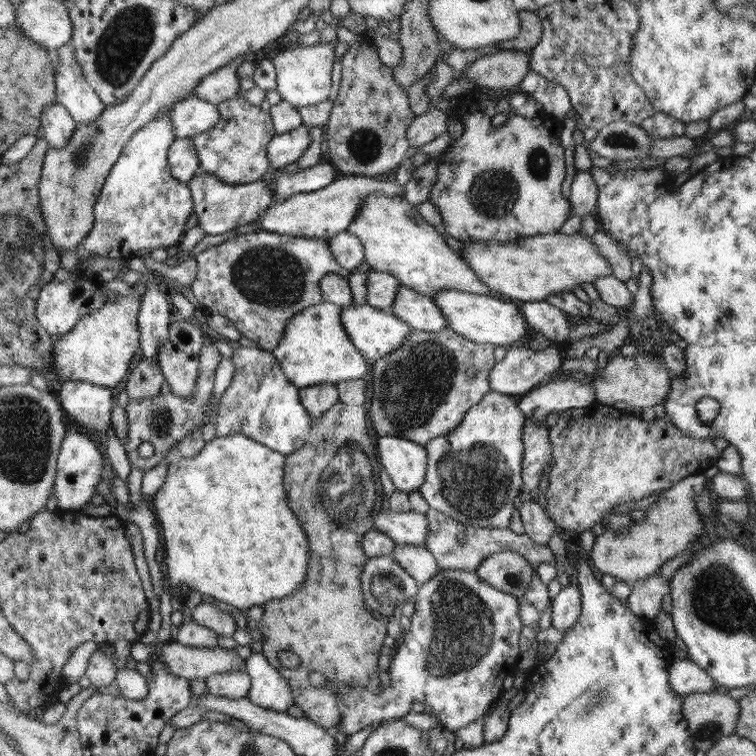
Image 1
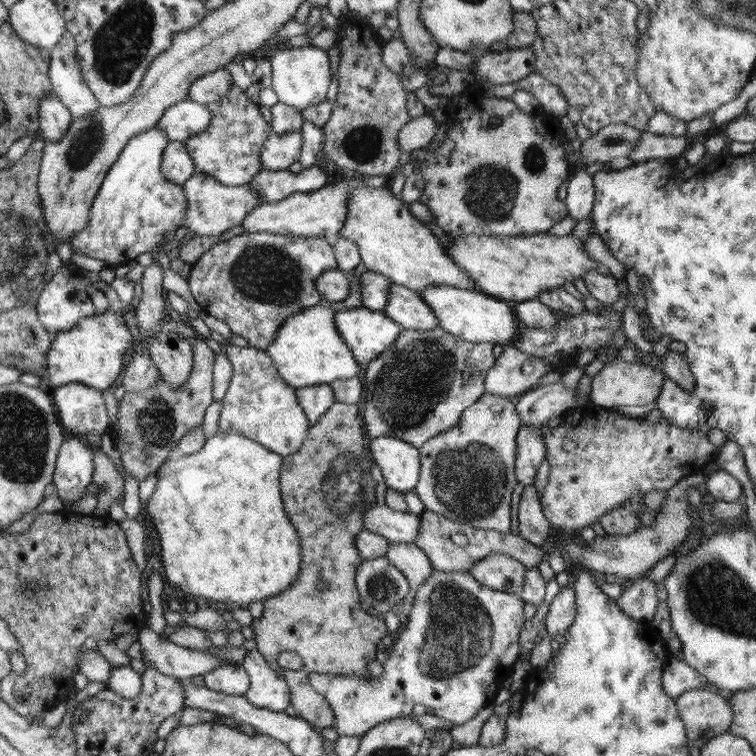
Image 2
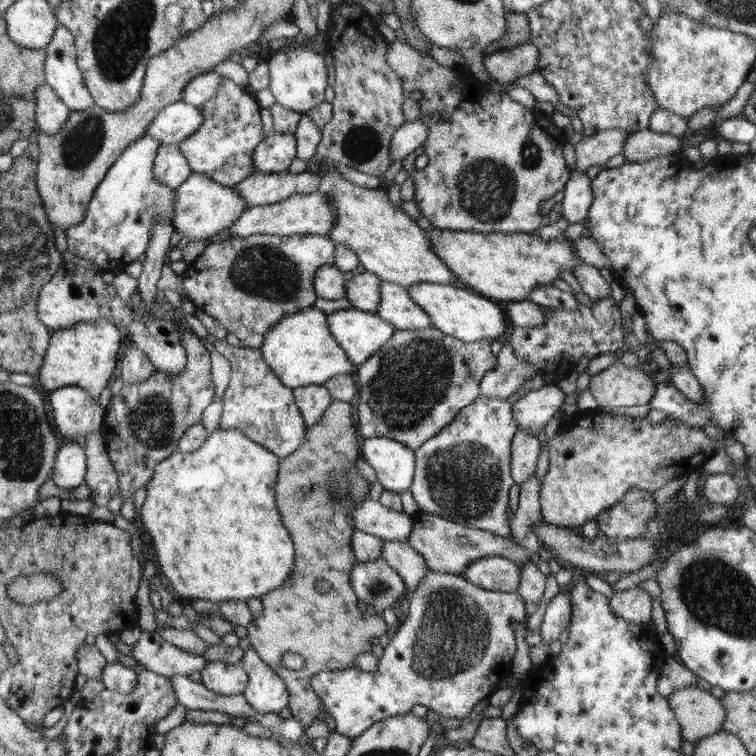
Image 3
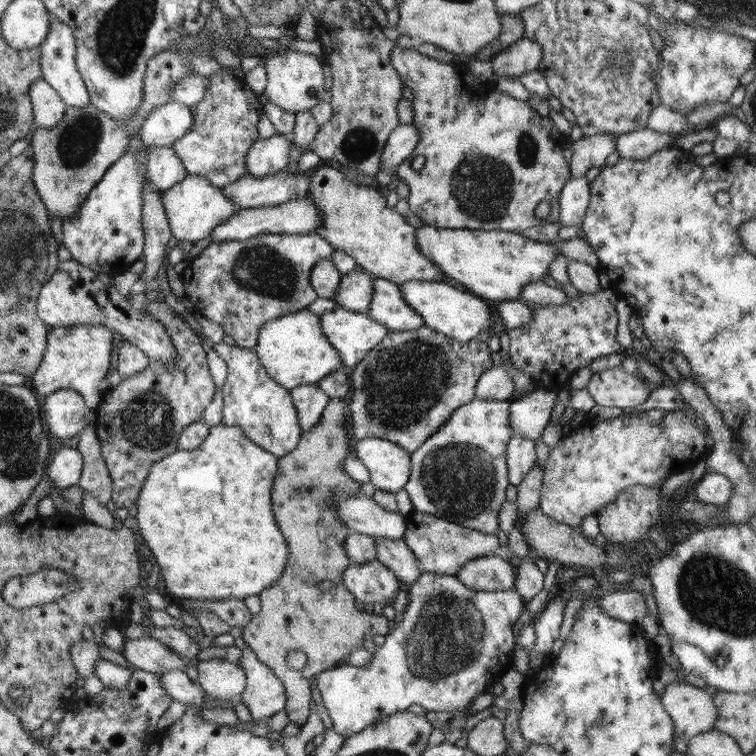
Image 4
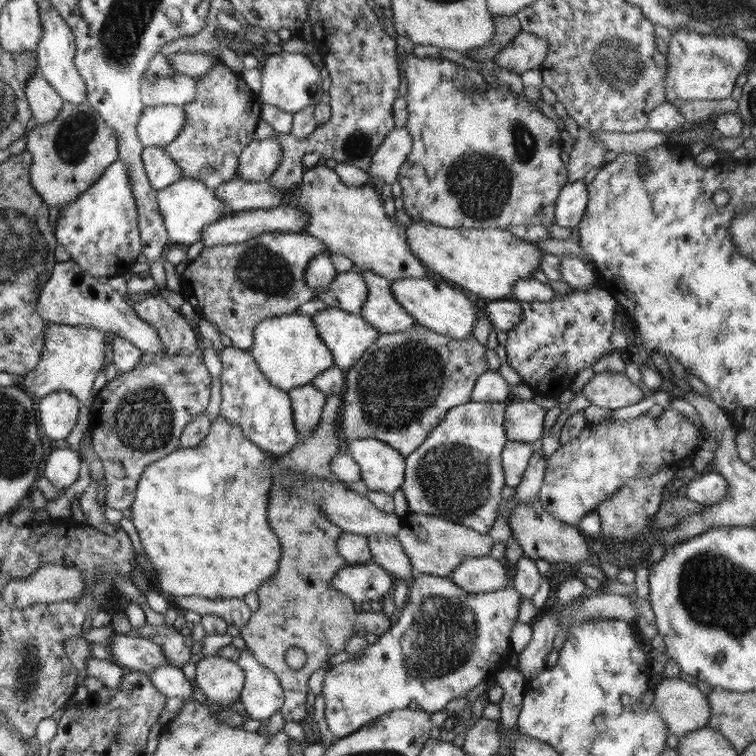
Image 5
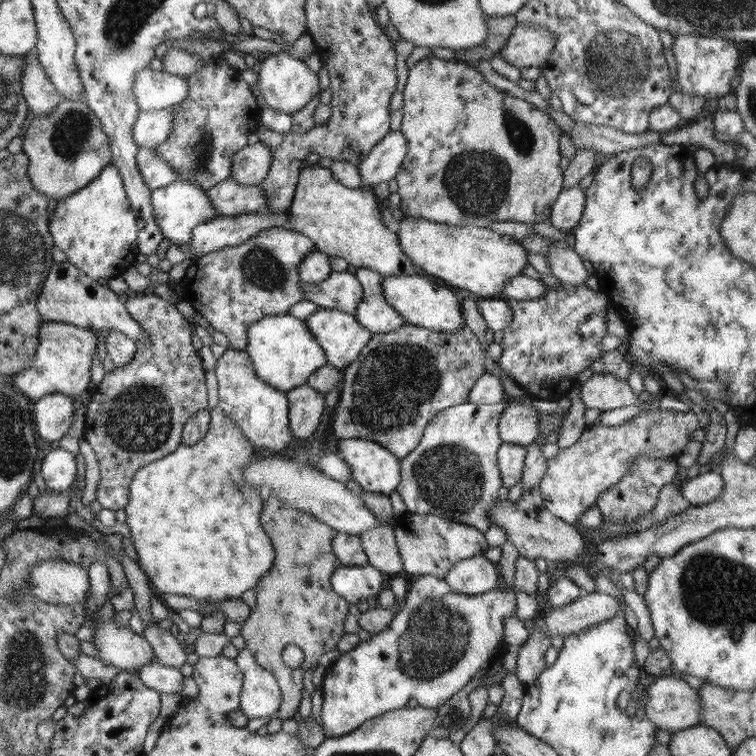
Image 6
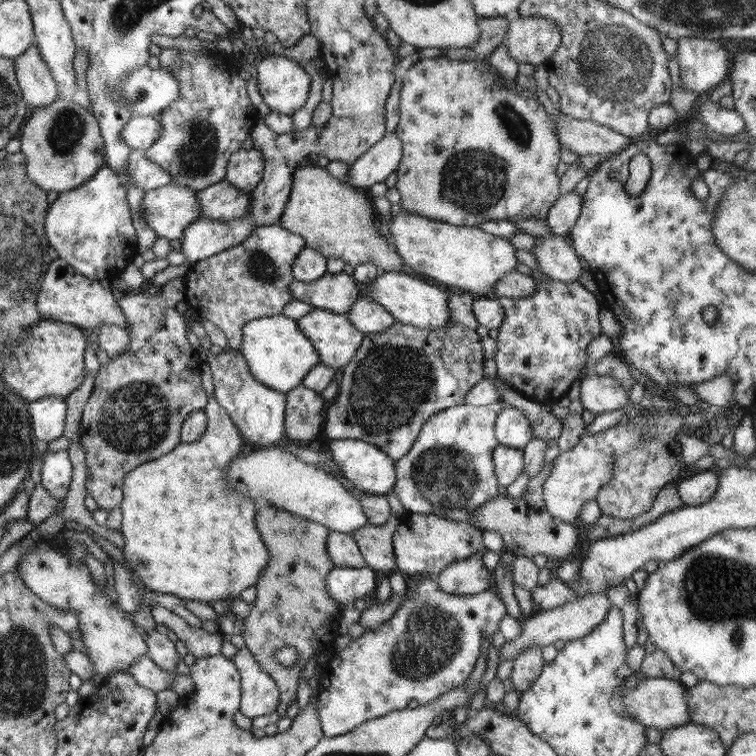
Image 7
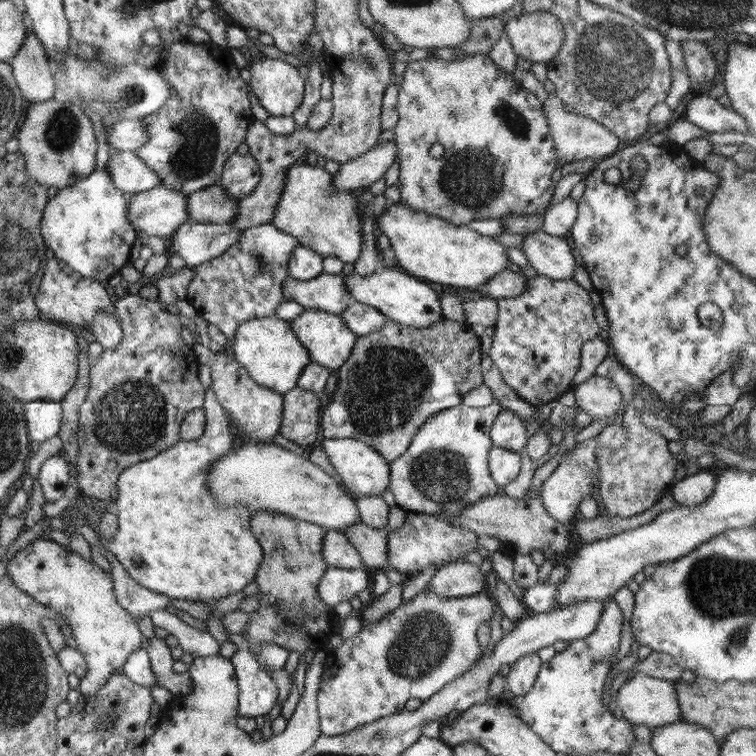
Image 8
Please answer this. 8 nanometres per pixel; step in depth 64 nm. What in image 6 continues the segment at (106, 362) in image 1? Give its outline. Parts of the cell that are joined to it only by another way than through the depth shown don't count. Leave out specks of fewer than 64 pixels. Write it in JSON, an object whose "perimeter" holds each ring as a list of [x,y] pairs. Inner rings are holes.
{"perimeter":[[[43,321],[38,330],[40,344],[36,348],[36,359],[29,368],[22,368],[8,376],[9,383],[17,391],[37,401],[47,394],[62,393],[69,397],[80,396],[88,390],[92,380],[92,361],[98,359],[98,336],[91,329],[68,323]]]}

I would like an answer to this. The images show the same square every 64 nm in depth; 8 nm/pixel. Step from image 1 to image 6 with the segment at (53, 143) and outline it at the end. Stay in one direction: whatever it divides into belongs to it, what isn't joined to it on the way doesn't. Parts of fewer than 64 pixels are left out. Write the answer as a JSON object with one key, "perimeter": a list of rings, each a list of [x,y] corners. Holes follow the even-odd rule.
{"perimeter":[[[36,52],[24,55],[26,66],[22,70],[22,91],[27,106],[36,117],[48,117],[64,98],[46,77]]]}

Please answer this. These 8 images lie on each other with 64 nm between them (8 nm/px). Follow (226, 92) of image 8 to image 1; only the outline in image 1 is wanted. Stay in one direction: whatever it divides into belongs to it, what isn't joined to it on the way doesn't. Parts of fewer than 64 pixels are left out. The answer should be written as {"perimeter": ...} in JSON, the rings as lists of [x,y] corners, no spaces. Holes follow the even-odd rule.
{"perimeter":[[[244,91],[237,98],[216,104],[221,118],[214,129],[191,137],[199,155],[200,166],[206,173],[216,175],[225,183],[245,185],[264,177],[270,169],[267,149],[275,135],[271,115],[260,106],[252,106],[243,98]]]}

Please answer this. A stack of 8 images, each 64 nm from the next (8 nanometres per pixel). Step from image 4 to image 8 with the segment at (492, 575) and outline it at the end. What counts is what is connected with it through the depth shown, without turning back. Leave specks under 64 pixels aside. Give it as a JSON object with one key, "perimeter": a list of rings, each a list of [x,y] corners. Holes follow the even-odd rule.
{"perimeter":[[[452,562],[440,567],[432,576],[432,581],[426,587],[438,594],[441,598],[454,598],[458,596],[471,596],[482,593],[487,589],[487,575],[482,574],[481,566],[470,562]]]}

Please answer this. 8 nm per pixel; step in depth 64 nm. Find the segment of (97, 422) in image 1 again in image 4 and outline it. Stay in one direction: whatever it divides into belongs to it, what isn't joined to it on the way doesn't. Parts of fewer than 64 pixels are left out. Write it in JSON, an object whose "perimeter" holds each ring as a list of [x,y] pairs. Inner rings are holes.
{"perimeter":[[[60,389],[41,399],[43,421],[48,423],[50,434],[58,438],[72,438],[96,424],[96,409],[86,405],[84,397],[74,389]]]}

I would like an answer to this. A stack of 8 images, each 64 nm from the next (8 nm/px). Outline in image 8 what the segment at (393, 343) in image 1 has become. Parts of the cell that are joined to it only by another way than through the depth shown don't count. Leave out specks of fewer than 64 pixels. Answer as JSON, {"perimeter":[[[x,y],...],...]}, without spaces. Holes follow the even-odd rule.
{"perimeter":[[[307,309],[290,320],[290,327],[296,333],[296,337],[300,339],[302,345],[308,349],[311,355],[311,362],[320,364],[326,368],[340,368],[344,362],[348,361],[356,344],[358,335],[352,333],[346,323],[342,321],[341,315],[330,314],[320,309]]]}

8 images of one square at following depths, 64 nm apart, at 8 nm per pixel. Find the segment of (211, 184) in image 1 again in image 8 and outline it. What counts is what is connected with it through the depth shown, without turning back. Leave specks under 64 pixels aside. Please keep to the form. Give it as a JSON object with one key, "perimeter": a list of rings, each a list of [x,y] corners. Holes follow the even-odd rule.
{"perimeter":[[[158,185],[152,190],[134,193],[134,196],[128,199],[127,214],[129,222],[134,226],[137,234],[159,236],[168,241],[171,236],[174,236],[174,232],[184,225],[184,222],[190,220],[188,195],[182,191]]]}

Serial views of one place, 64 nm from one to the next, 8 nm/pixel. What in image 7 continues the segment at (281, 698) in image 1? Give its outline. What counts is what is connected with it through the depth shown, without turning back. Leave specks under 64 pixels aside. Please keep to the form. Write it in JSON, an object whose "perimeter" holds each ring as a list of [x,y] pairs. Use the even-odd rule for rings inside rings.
{"perimeter":[[[243,647],[238,649],[232,662],[240,671],[241,678],[239,712],[251,719],[276,712],[281,702],[277,682],[261,669],[254,655]]]}

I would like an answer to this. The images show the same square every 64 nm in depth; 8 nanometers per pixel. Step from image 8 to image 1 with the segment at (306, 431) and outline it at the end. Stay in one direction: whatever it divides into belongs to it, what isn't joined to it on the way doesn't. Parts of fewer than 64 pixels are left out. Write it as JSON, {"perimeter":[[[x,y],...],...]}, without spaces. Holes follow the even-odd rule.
{"perimeter":[[[320,383],[299,388],[300,402],[312,420],[320,418],[339,401],[336,385]]]}

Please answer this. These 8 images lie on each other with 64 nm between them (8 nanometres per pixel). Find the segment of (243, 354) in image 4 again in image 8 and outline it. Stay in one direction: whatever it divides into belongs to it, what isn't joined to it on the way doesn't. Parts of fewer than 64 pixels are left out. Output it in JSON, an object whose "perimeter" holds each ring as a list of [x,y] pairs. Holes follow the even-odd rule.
{"perimeter":[[[199,341],[192,347],[199,363],[210,366],[213,379],[212,392],[220,405],[227,410],[231,420],[234,420],[242,428],[243,433],[248,434],[250,438],[256,438],[260,443],[272,442],[274,437],[278,436],[282,424],[283,395],[256,384],[248,375],[246,367],[242,366],[229,351],[222,350],[214,354]]]}

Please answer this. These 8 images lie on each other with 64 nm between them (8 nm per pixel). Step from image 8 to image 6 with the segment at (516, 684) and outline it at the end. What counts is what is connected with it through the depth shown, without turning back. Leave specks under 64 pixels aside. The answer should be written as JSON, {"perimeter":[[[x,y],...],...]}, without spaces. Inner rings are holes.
{"perimeter":[[[535,630],[520,647],[514,673],[524,688],[531,685],[544,670],[546,650],[550,648],[551,644],[552,639],[549,634]]]}

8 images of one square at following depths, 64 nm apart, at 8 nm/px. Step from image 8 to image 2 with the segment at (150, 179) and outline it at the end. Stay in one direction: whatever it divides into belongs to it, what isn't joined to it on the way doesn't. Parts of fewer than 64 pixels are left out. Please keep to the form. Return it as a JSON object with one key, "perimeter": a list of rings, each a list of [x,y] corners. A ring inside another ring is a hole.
{"perimeter":[[[169,142],[162,158],[162,173],[166,179],[183,185],[196,172],[194,164],[184,142]]]}

